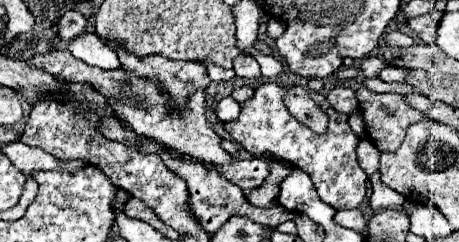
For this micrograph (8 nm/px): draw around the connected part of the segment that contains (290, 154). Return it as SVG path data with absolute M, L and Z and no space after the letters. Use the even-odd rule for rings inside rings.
M262 84L254 90L254 96L240 104L240 116L232 122L224 124L224 130L238 142L242 148L254 156L270 154L274 160L290 164L292 168L298 168L306 172L312 178L314 188L318 190L318 196L322 202L330 204L336 210L344 208L356 208L364 200L366 192L366 172L358 166L356 160L356 146L358 136L348 128L346 114L340 114L330 108L328 100L318 94L304 90L300 86L280 86L280 84ZM286 94L300 94L312 98L322 112L328 114L328 128L324 134L316 134L304 124L300 124L296 118L290 116L290 112L284 106Z

